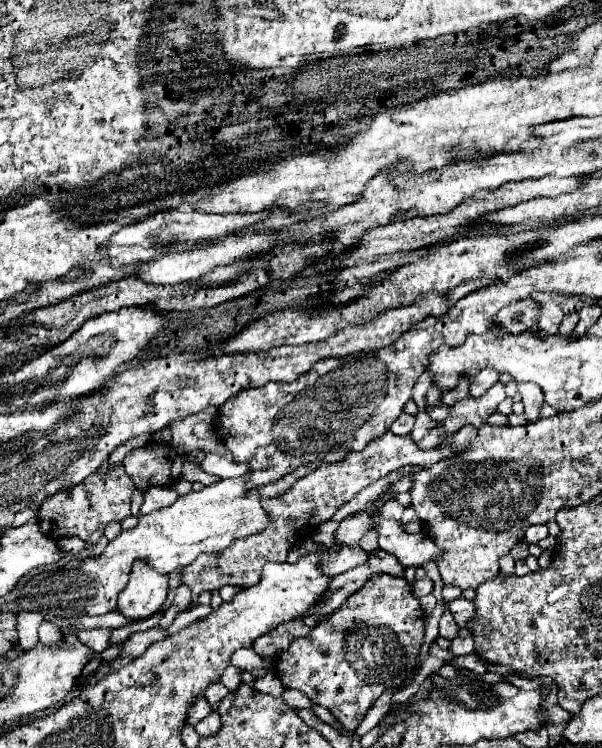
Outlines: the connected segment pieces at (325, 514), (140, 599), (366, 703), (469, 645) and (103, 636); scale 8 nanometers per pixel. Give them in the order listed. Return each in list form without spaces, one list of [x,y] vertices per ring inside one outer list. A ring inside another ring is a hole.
[[[387,430],[383,436],[369,442],[365,450],[349,452],[343,460],[335,464],[323,464],[311,474],[299,478],[285,494],[261,500],[261,506],[267,512],[269,522],[271,522],[263,532],[249,536],[249,538],[235,540],[223,554],[213,554],[213,556],[201,554],[193,564],[183,568],[181,584],[193,590],[191,606],[197,604],[197,598],[205,590],[213,592],[225,584],[237,586],[237,588],[253,586],[259,580],[261,568],[265,566],[265,562],[285,562],[289,550],[295,544],[295,538],[299,544],[307,528],[317,528],[319,524],[327,522],[345,502],[349,502],[363,488],[377,482],[381,476],[387,476],[389,472],[399,470],[403,466],[429,468],[435,462],[443,460],[443,456],[451,456],[451,448],[437,446],[431,450],[421,450],[419,444],[415,444],[411,436],[395,436],[391,430]]]
[[[137,560],[129,584],[119,594],[119,610],[133,620],[149,618],[163,606],[167,598],[167,582],[167,574],[155,572],[145,560]]]
[[[377,574],[373,576],[373,580],[369,580],[369,584],[365,584],[365,588],[349,596],[349,600],[345,600],[345,604],[337,608],[337,612],[321,620],[307,636],[295,638],[289,648],[277,656],[275,674],[285,688],[301,690],[311,702],[325,706],[345,730],[353,732],[365,718],[367,710],[387,688],[395,688],[409,678],[423,646],[423,636],[425,614],[419,606],[419,600],[409,592],[407,580]]]
[[[468,628],[459,630],[457,637],[451,641],[451,651],[456,656],[466,656],[474,653],[474,641]]]
[[[95,628],[95,630],[81,630],[79,632],[81,640],[85,640],[97,654],[103,652],[109,646],[109,636],[111,628]]]

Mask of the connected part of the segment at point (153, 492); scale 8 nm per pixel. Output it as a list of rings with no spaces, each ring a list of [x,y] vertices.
[[[152,486],[145,493],[139,515],[147,515],[159,508],[168,507],[177,498],[178,494],[174,486]]]

